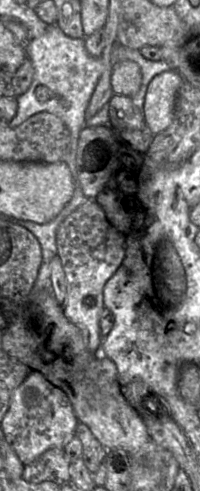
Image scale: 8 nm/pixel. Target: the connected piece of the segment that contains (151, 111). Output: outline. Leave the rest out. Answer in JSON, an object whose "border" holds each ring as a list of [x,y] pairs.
{"border":[[[174,70],[156,75],[148,85],[143,105],[143,116],[148,131],[156,135],[172,122],[176,96],[184,80]]]}

